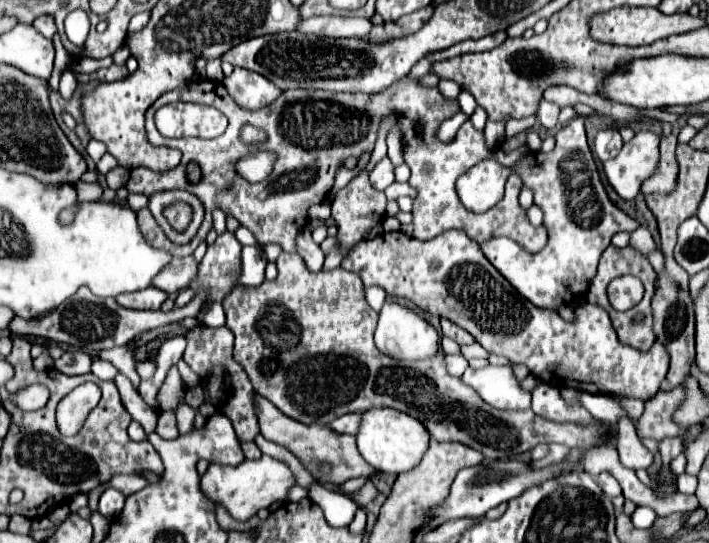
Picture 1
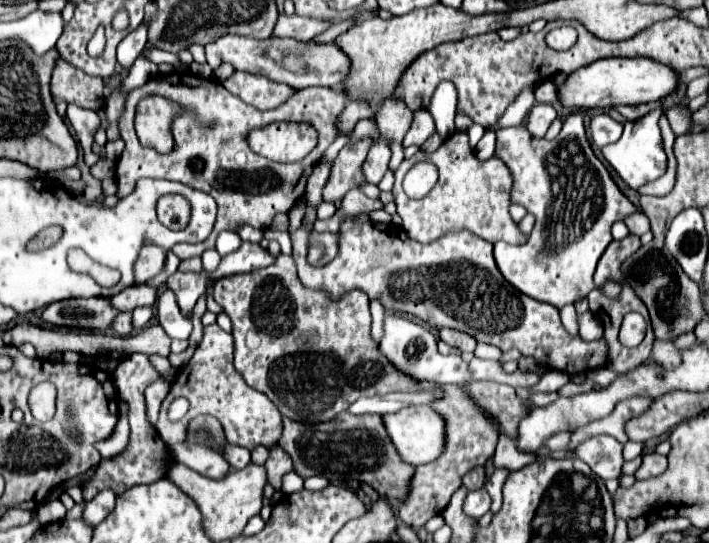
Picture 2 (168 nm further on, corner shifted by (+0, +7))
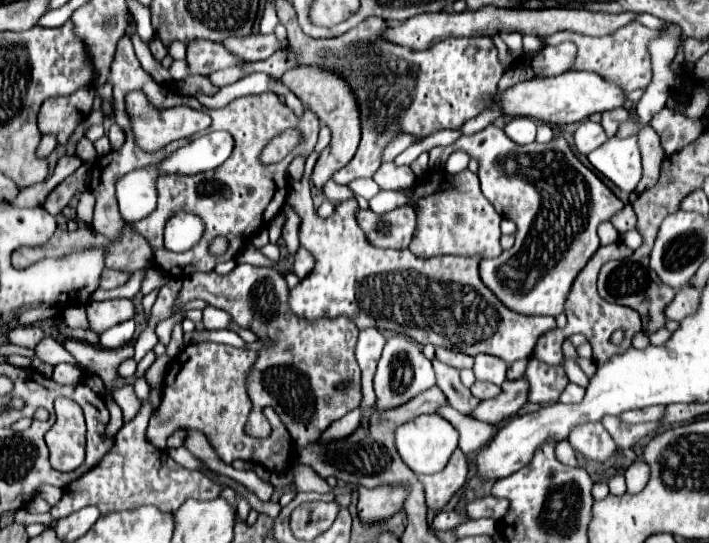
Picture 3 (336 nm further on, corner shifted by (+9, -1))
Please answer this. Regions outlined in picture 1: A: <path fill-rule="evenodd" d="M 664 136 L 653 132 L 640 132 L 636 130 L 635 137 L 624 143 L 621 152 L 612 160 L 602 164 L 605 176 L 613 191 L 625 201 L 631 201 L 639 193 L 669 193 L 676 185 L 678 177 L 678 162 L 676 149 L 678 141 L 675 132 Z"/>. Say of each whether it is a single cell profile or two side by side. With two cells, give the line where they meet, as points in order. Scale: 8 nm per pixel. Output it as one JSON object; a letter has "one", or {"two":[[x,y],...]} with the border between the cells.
{"A":{"two":[[661,135],[659,137],[656,165],[652,174],[642,182],[640,192]]}}

